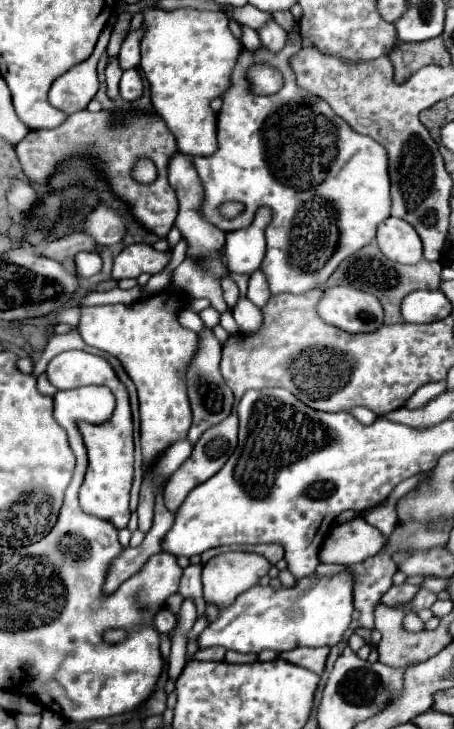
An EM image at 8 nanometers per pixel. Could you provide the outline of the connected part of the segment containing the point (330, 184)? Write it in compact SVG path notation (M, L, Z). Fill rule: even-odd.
M298 29L292 31L292 33L288 33L288 43L286 43L284 51L280 51L280 55L272 55L272 53L270 53L268 49L264 49L264 47L262 47L260 51L256 51L256 53L250 53L250 51L244 49L244 53L238 57L238 63L236 63L234 73L232 73L232 87L222 95L224 105L222 105L222 109L220 109L220 113L218 113L218 151L212 153L209 157L193 157L193 163L196 165L196 169L198 169L198 175L200 175L202 183L204 183L204 189L206 189L206 199L204 199L204 205L202 205L202 213L204 213L204 217L206 217L210 223L214 223L216 227L220 227L222 231L228 233L228 231L236 231L236 229L248 227L248 223L252 223L252 219L254 219L256 209L262 207L262 205L266 205L266 207L270 207L270 209L274 211L274 217L272 217L272 221L270 221L270 225L268 225L268 229L266 229L266 245L268 245L268 247L266 247L266 257L264 257L264 263L262 263L262 271L266 273L270 291L272 291L274 295L278 295L278 293L306 293L306 291L310 291L310 289L316 289L316 287L320 287L320 285L324 285L324 283L328 281L328 277L334 273L334 269L344 261L344 255L350 257L350 255L356 253L358 249L366 247L366 245L374 239L378 225L380 225L384 219L390 217L390 179L388 179L388 159L386 159L384 147L376 145L374 139L370 139L370 137L366 137L366 135L358 135L356 131L352 131L352 129L348 127L348 123L344 123L344 119L340 119L340 117L328 107L328 103L324 103L324 99L320 99L320 97L316 97L316 95L310 95L308 91L296 87L292 69L288 67L288 59L290 59L298 49L302 49L302 39L300 39L300 31L298 31ZM256 63L266 63L266 65L270 65L270 67L276 67L276 69L282 73L284 85L282 85L282 89L280 89L278 93L274 93L274 95L254 95L254 93L250 91L248 69L250 69L252 65L256 65ZM228 201L236 201L236 203L242 203L242 205L244 205L244 211L242 211L238 217L234 217L234 219L224 219L224 217L220 215L220 205L222 205L222 203L228 203Z

